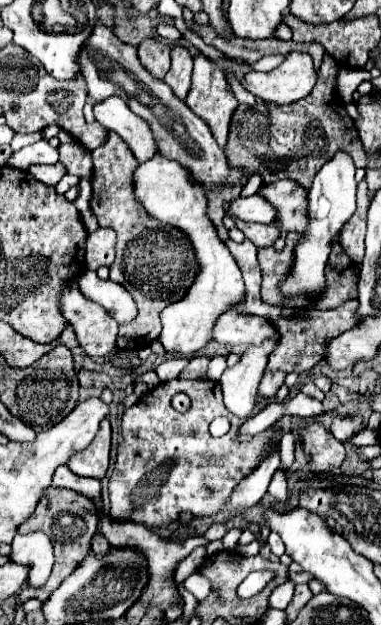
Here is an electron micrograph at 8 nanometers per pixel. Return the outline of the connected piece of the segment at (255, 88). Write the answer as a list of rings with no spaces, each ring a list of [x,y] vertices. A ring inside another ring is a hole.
[[[290,53],[284,63],[268,73],[250,71],[240,79],[242,87],[264,103],[290,105],[310,95],[316,83],[312,59],[306,53]]]

